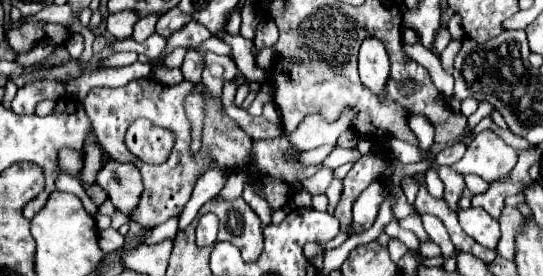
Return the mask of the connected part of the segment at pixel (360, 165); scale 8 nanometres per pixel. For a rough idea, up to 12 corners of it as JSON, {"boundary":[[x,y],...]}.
{"boundary":[[385,152],[361,156],[343,179],[335,208],[341,232],[349,232],[359,194],[383,178]]}

